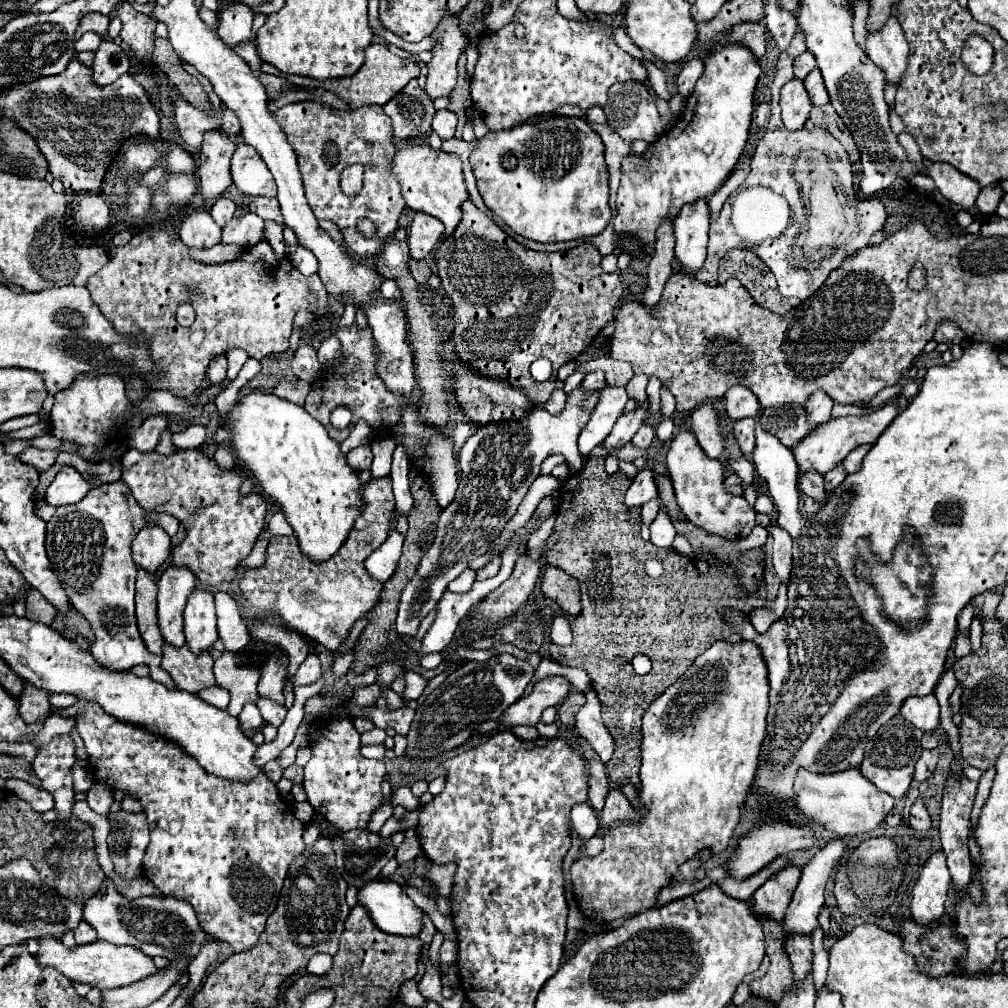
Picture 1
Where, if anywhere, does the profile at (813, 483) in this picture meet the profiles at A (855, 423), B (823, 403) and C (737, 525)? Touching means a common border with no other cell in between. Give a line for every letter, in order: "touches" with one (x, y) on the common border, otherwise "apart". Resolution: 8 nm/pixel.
A: touches (812, 469)
B: apart
C: apart

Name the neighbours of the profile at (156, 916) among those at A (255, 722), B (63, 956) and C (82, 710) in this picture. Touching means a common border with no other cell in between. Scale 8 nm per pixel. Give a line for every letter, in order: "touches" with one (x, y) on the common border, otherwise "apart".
A: apart
B: touches (127, 944)
C: touches (195, 912)

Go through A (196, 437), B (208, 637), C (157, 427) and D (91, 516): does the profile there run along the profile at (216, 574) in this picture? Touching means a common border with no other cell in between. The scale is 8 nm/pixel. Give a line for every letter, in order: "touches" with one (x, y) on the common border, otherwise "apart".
A: touches (189, 448)
B: touches (204, 588)
C: touches (140, 450)
D: touches (144, 509)

